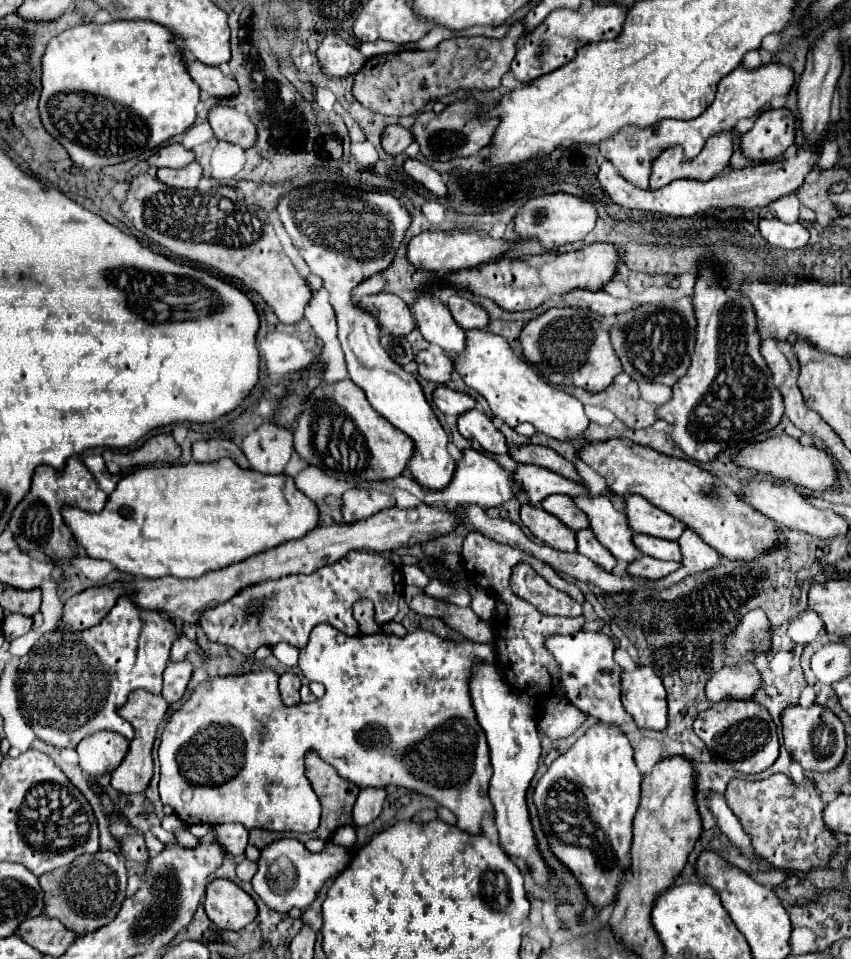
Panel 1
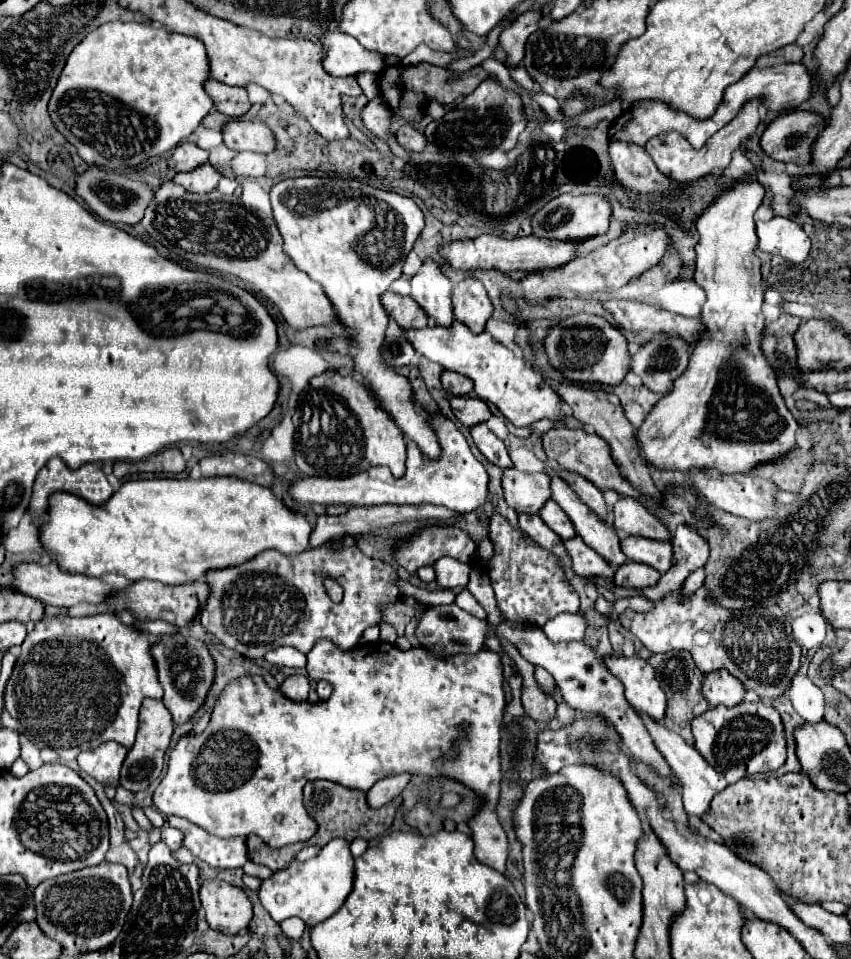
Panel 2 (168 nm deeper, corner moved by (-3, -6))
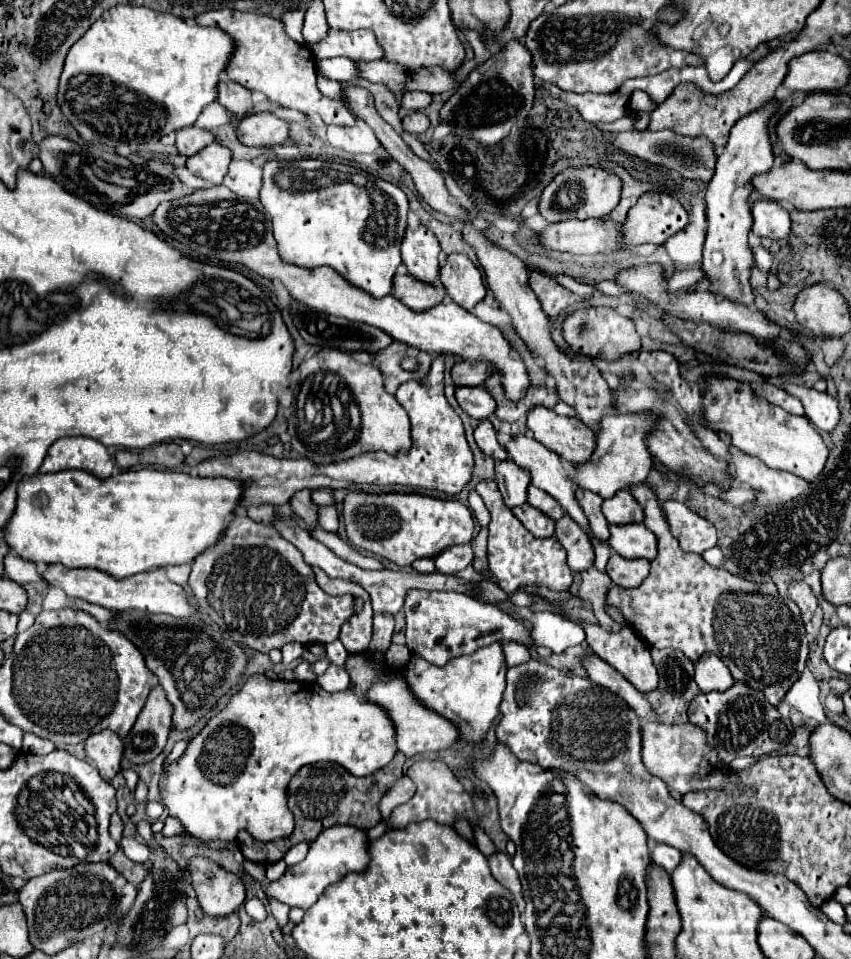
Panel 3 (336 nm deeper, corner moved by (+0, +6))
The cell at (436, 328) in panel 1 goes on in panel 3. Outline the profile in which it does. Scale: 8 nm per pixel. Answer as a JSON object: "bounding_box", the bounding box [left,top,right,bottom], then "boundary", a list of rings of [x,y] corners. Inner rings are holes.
{"bounding_box":[401,226,441,284],"boundary":[[[425,226],[409,230],[401,244],[401,258],[407,266],[407,274],[425,282],[435,284],[439,278],[439,252],[441,246],[437,238]]]}

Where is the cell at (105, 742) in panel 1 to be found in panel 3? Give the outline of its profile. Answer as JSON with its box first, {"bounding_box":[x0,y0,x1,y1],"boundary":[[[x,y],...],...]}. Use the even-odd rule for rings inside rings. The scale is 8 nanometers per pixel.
{"bounding_box":[85,730,123,782],"boundary":[[[101,730],[85,740],[85,754],[99,768],[101,778],[109,782],[121,770],[119,762],[123,754],[123,742],[111,730]]]}

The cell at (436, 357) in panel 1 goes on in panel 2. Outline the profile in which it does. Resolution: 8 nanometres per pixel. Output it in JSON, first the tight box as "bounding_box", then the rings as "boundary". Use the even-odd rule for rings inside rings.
{"bounding_box":[442,370,474,396],"boundary":[[[444,370],[444,374],[442,374],[442,388],[448,394],[454,394],[454,396],[466,396],[466,394],[470,394],[474,390],[474,382],[468,380],[462,374]]]}

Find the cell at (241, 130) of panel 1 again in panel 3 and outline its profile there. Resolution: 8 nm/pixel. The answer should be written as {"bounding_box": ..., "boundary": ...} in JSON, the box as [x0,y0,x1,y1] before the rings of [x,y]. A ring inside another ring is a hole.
{"bounding_box":[237,112,289,146],"boundary":[[[271,112],[245,116],[237,126],[237,138],[245,146],[275,146],[283,144],[289,136],[289,124]]]}

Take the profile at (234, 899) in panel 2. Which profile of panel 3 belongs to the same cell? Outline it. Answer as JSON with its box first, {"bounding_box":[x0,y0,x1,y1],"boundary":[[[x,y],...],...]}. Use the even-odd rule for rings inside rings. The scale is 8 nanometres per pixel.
{"bounding_box":[187,856,245,916],"boundary":[[[195,856],[189,860],[187,870],[191,874],[191,886],[197,892],[197,900],[205,914],[227,916],[237,912],[245,902],[243,882],[213,860]]]}

